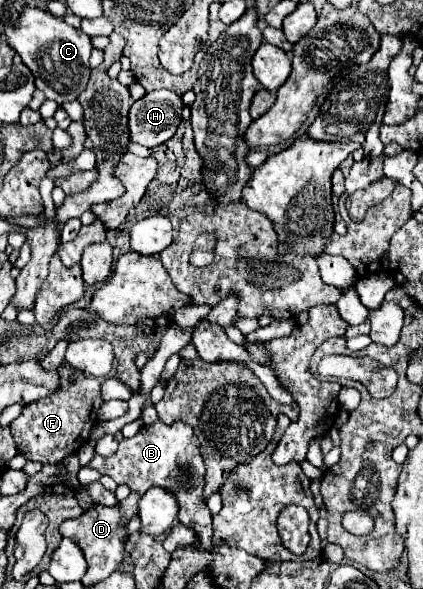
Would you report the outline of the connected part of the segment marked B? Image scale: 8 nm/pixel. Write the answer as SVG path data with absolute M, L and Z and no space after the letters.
M157 421L153 425L145 425L135 437L123 439L115 455L105 459L95 453L87 467L97 469L101 475L109 475L117 485L127 485L131 491L139 495L145 495L145 491L155 485L175 491L177 501L181 505L179 521L187 527L195 527L205 551L213 549L213 517L209 507L201 503L201 487L205 485L205 463L195 441L195 433L187 423L175 421L173 425L165 425L163 421Z

